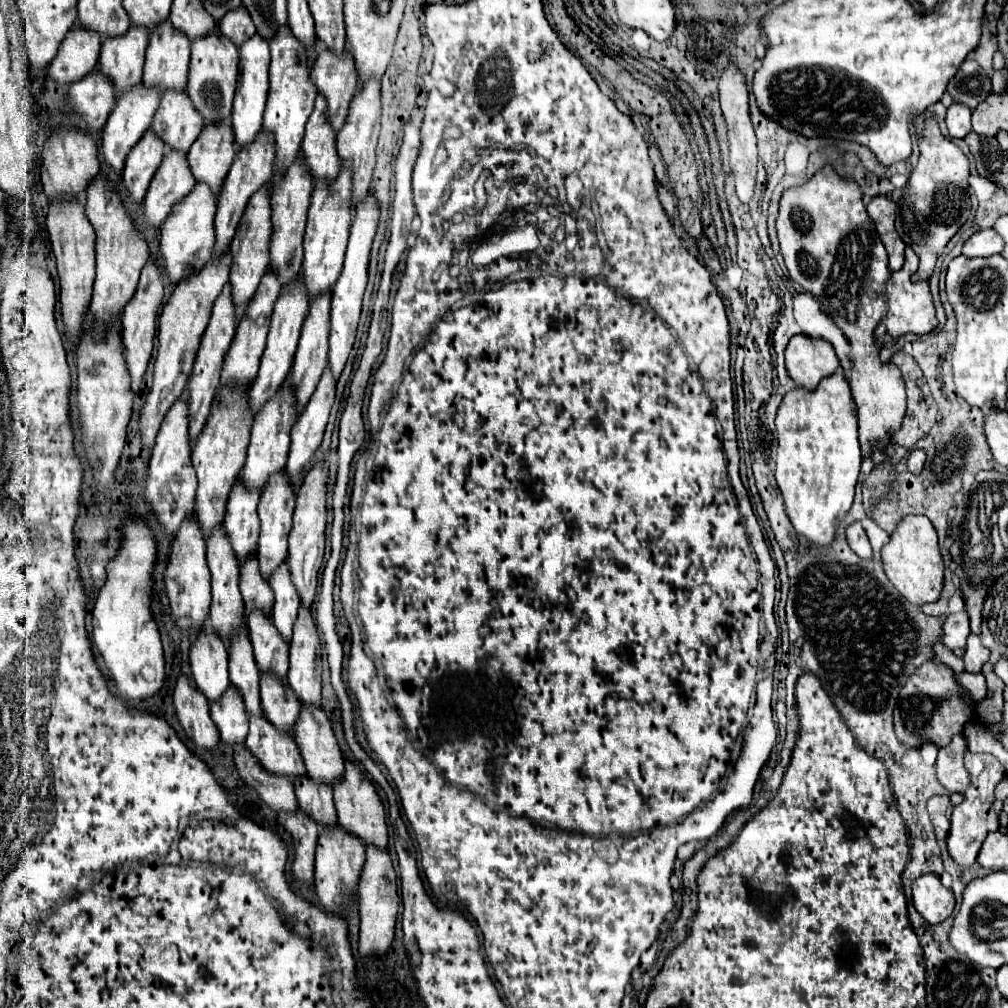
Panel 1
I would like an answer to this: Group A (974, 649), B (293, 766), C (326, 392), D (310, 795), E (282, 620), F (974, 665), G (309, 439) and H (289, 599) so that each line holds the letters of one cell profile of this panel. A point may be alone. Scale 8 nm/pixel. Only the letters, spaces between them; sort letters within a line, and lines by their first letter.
A F
B
C G
D
E H

